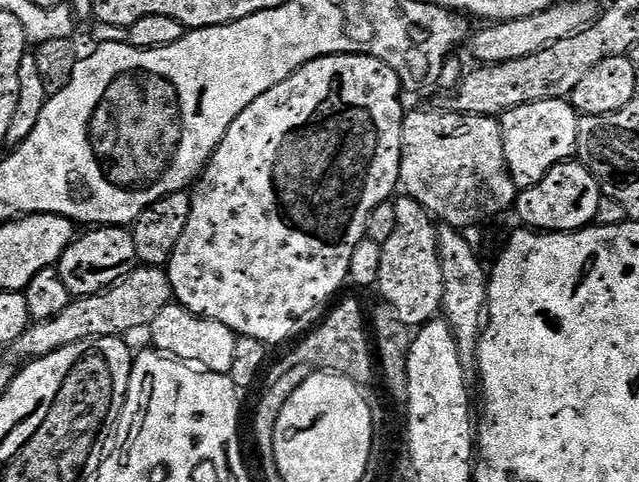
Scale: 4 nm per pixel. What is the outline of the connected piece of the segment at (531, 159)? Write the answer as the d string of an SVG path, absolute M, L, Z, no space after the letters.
M547 98L518 108L510 108L499 115L504 159L517 188L538 184L559 162L567 162L575 155L579 119L571 101Z

